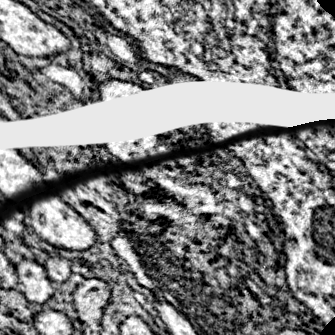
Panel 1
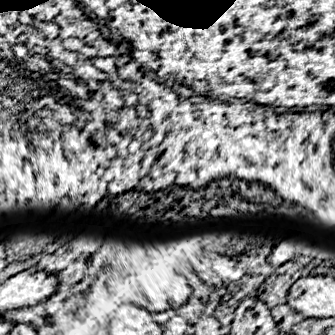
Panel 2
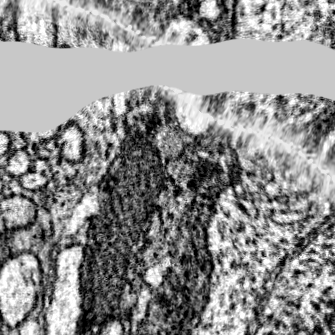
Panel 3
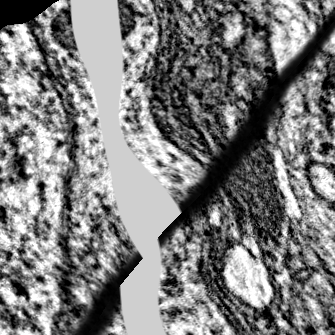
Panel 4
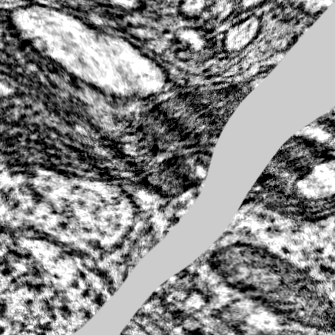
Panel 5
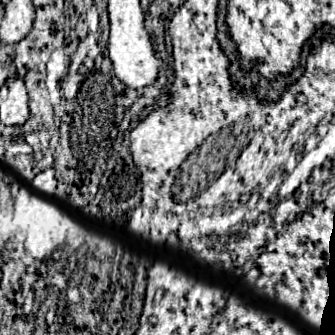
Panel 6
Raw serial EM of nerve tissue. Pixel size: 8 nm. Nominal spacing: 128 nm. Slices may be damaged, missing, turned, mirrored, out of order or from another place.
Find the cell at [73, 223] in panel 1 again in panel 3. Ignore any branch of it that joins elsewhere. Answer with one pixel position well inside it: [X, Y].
[69, 139]

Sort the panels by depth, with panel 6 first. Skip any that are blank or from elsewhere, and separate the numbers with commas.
6, 5, 4, 3, 2, 1

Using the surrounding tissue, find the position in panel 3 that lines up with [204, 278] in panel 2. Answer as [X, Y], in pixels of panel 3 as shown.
[83, 189]

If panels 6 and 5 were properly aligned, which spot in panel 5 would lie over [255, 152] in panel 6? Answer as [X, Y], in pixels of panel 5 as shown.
[267, 318]

